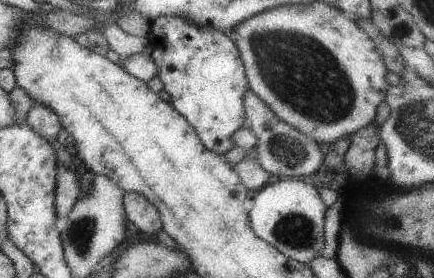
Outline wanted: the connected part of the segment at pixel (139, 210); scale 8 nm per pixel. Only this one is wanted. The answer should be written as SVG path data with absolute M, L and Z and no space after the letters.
M134 191L128 192L125 193L123 202L128 219L144 234L152 236L163 230L160 211L144 195Z

